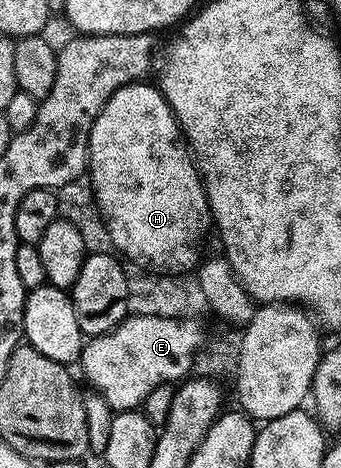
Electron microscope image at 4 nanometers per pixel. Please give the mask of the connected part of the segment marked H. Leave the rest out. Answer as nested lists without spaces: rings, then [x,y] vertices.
[[[136,82],[126,84],[124,88],[118,88],[105,102],[105,106],[99,111],[99,116],[93,122],[93,130],[89,138],[89,150],[87,151],[89,165],[89,183],[95,192],[95,200],[99,203],[99,213],[111,235],[111,248],[120,257],[126,258],[130,263],[139,267],[150,269],[156,273],[187,274],[200,263],[199,251],[203,248],[203,239],[207,236],[207,224],[212,223],[211,207],[207,204],[207,191],[203,188],[203,182],[199,175],[199,169],[183,139],[183,133],[179,130],[179,124],[175,121],[175,115],[171,113],[171,107],[158,87],[151,82]]]

